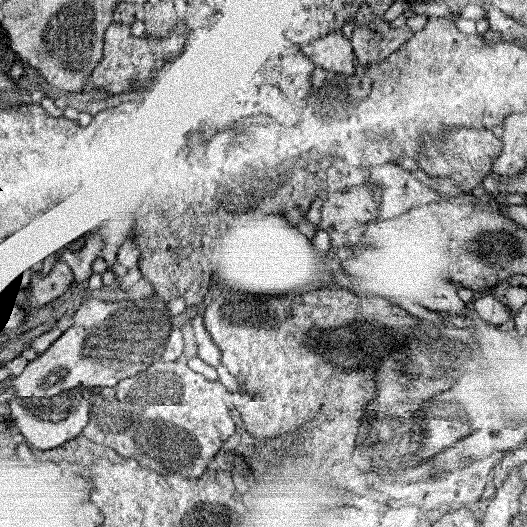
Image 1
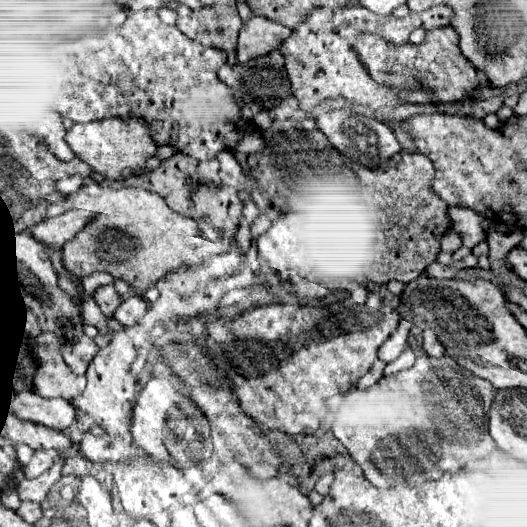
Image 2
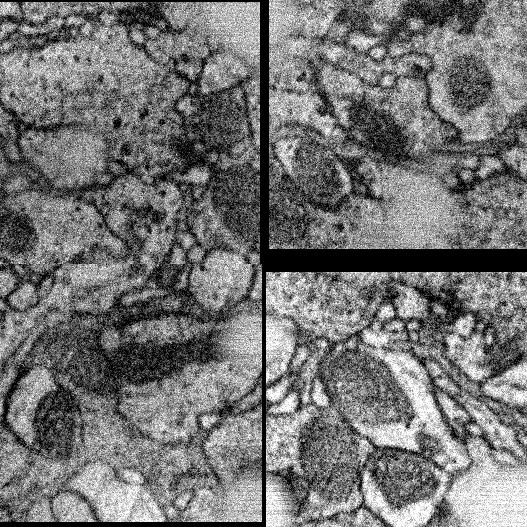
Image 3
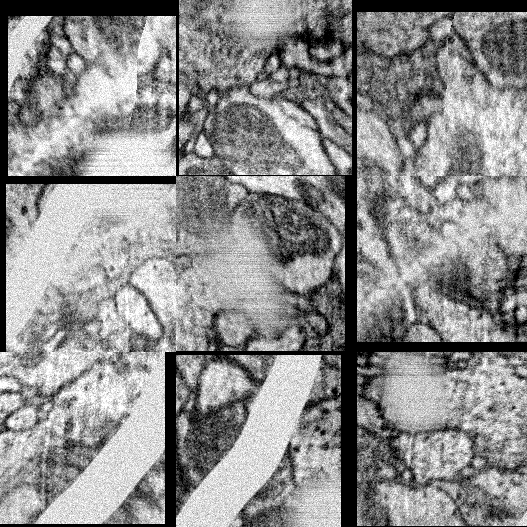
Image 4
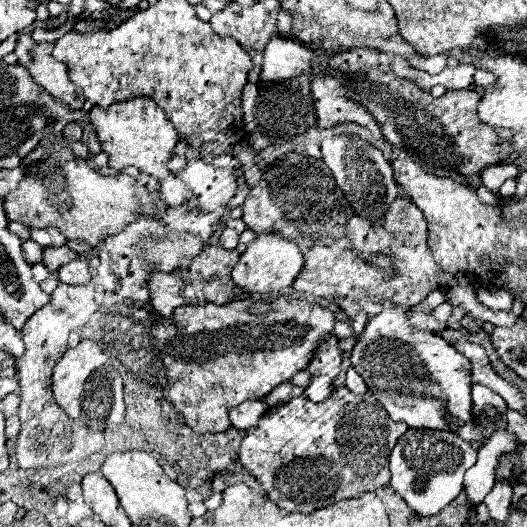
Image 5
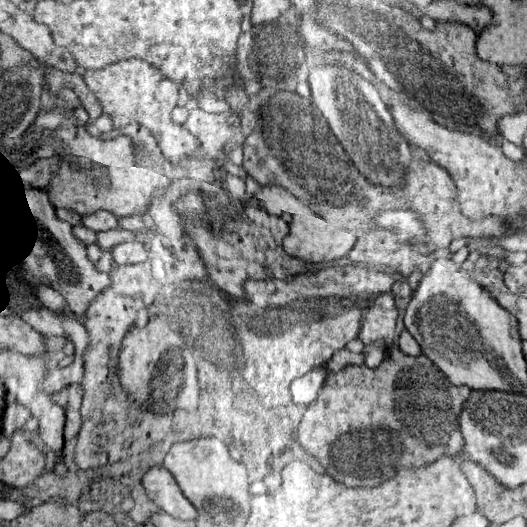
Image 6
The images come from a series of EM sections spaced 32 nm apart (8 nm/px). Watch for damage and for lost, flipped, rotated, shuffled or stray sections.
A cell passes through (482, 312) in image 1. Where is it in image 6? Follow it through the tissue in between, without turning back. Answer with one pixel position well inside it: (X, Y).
(136, 252)

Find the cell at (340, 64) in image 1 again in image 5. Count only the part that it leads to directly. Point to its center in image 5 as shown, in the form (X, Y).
(286, 58)

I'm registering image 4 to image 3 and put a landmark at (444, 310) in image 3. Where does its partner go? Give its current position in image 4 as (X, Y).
(322, 53)

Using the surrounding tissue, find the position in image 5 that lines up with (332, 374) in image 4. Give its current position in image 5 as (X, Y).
(353, 20)

